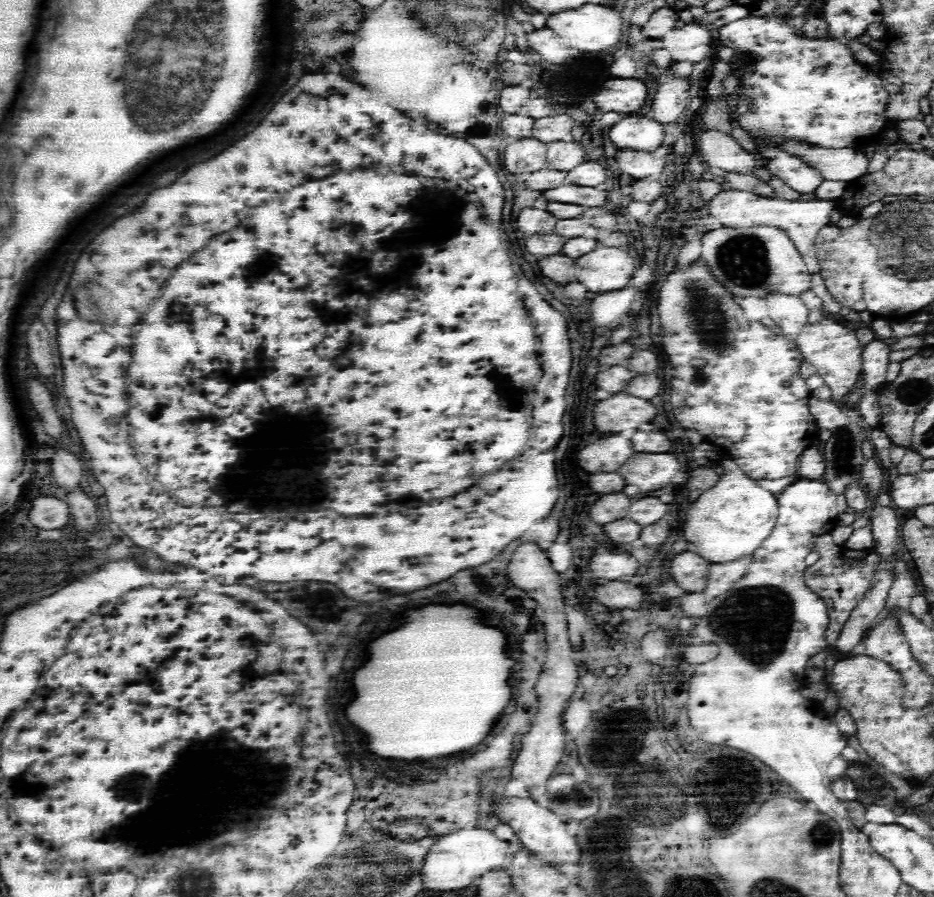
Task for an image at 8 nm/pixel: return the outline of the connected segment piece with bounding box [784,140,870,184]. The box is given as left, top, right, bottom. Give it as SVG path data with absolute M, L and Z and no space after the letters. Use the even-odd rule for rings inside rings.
M788 140L784 144L786 152L798 156L812 168L820 170L826 180L842 180L846 184L856 182L866 176L870 170L870 160L864 158L864 148L840 148L840 150L824 150L820 146L812 146L798 140Z

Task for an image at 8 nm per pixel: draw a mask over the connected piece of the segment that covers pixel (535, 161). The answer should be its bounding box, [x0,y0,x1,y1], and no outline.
[504,138,548,174]

